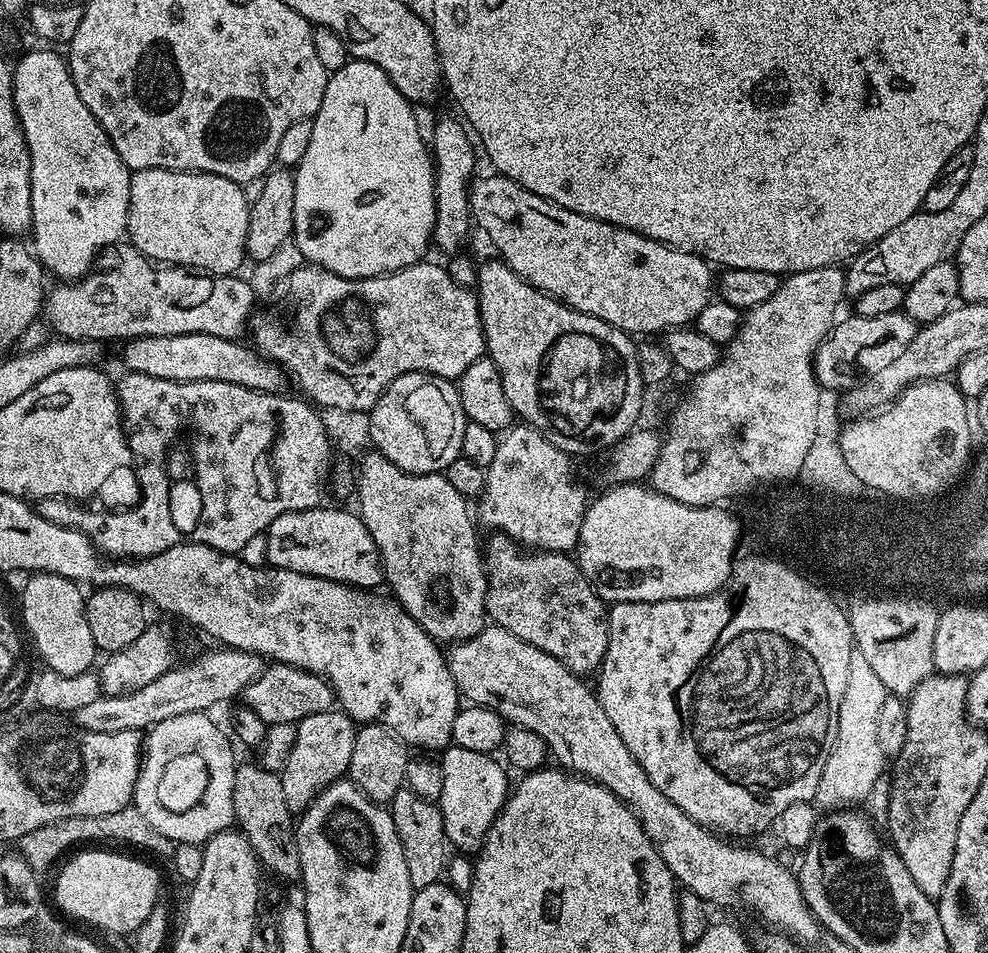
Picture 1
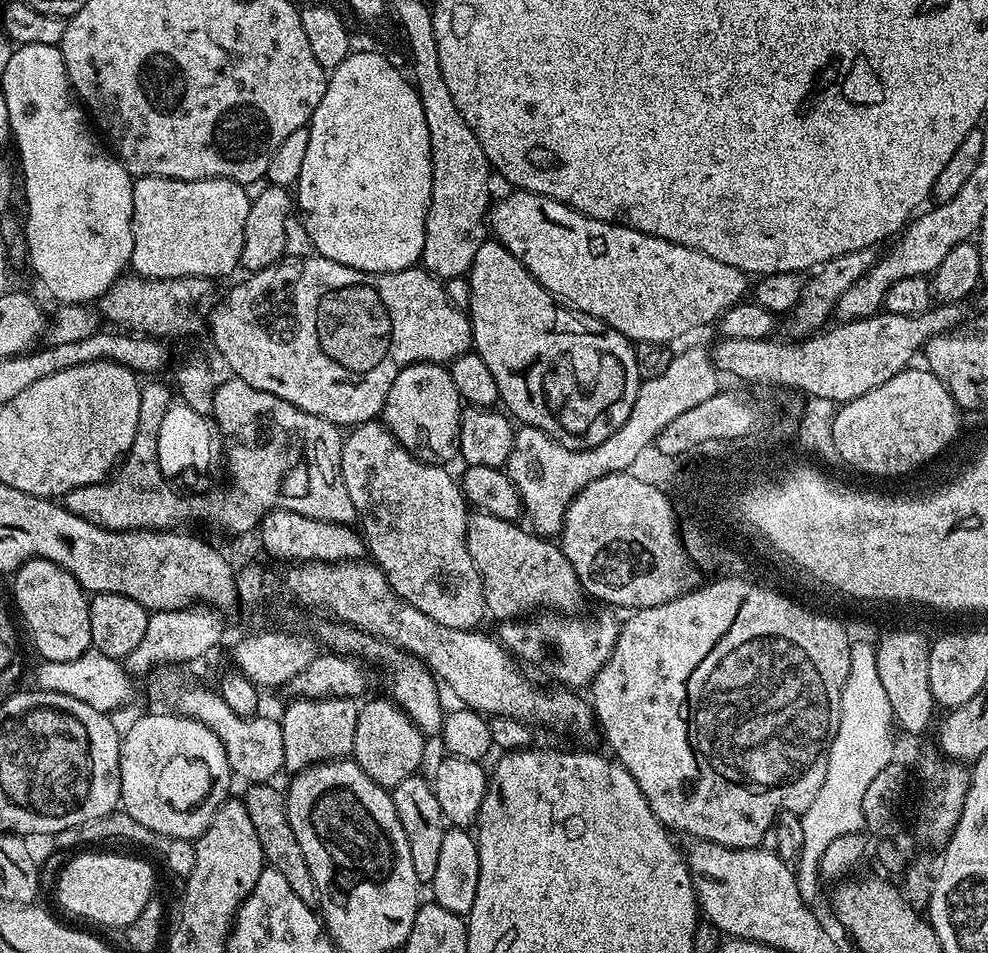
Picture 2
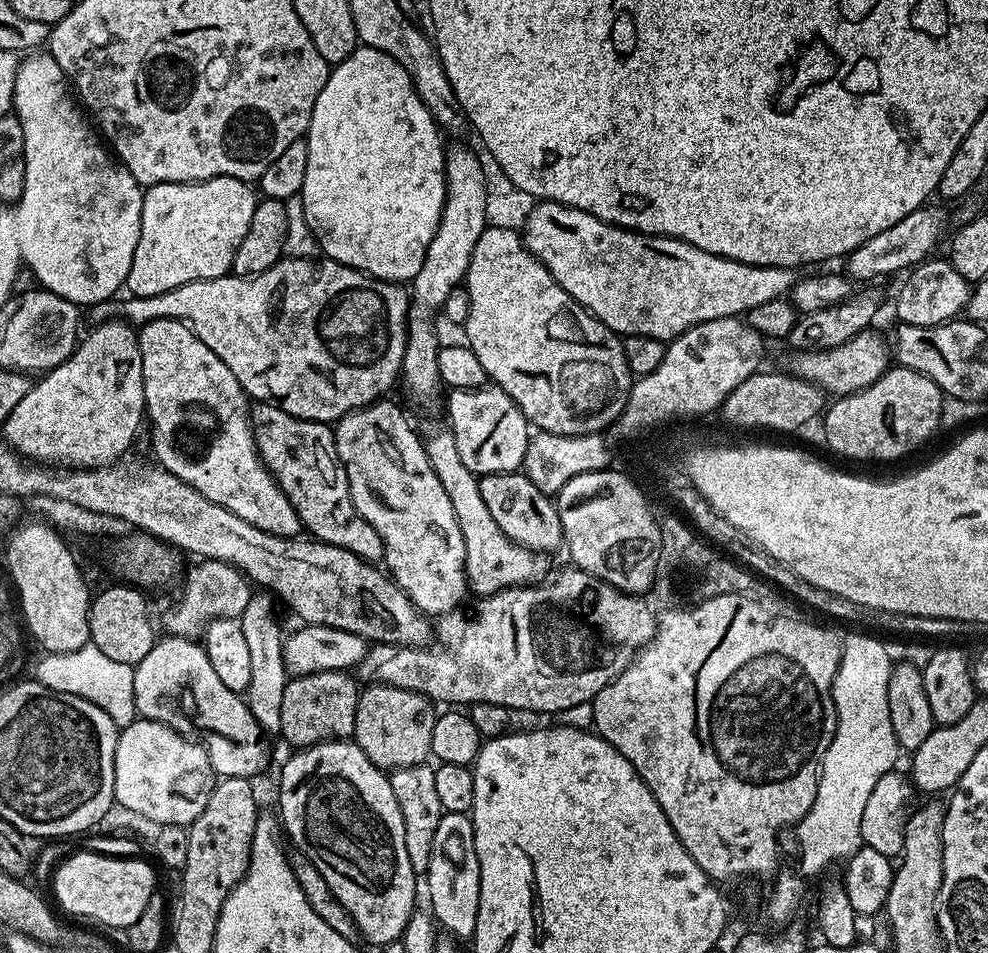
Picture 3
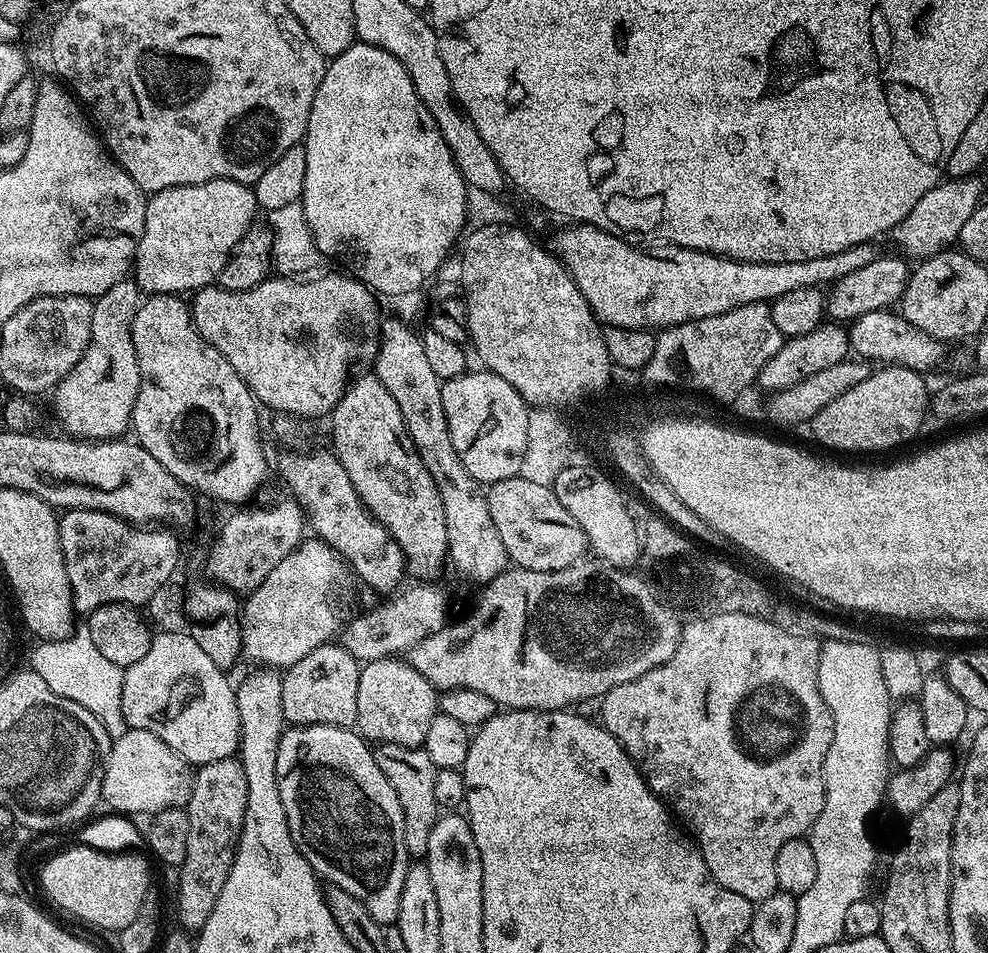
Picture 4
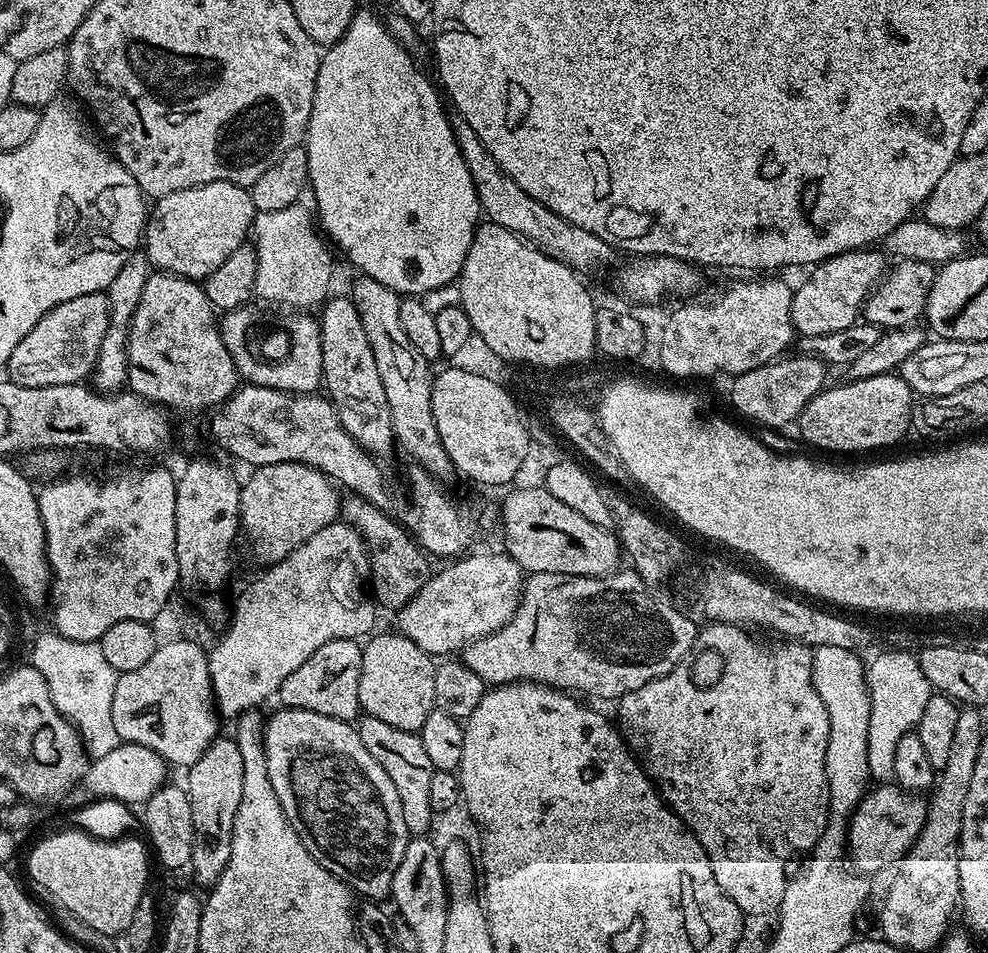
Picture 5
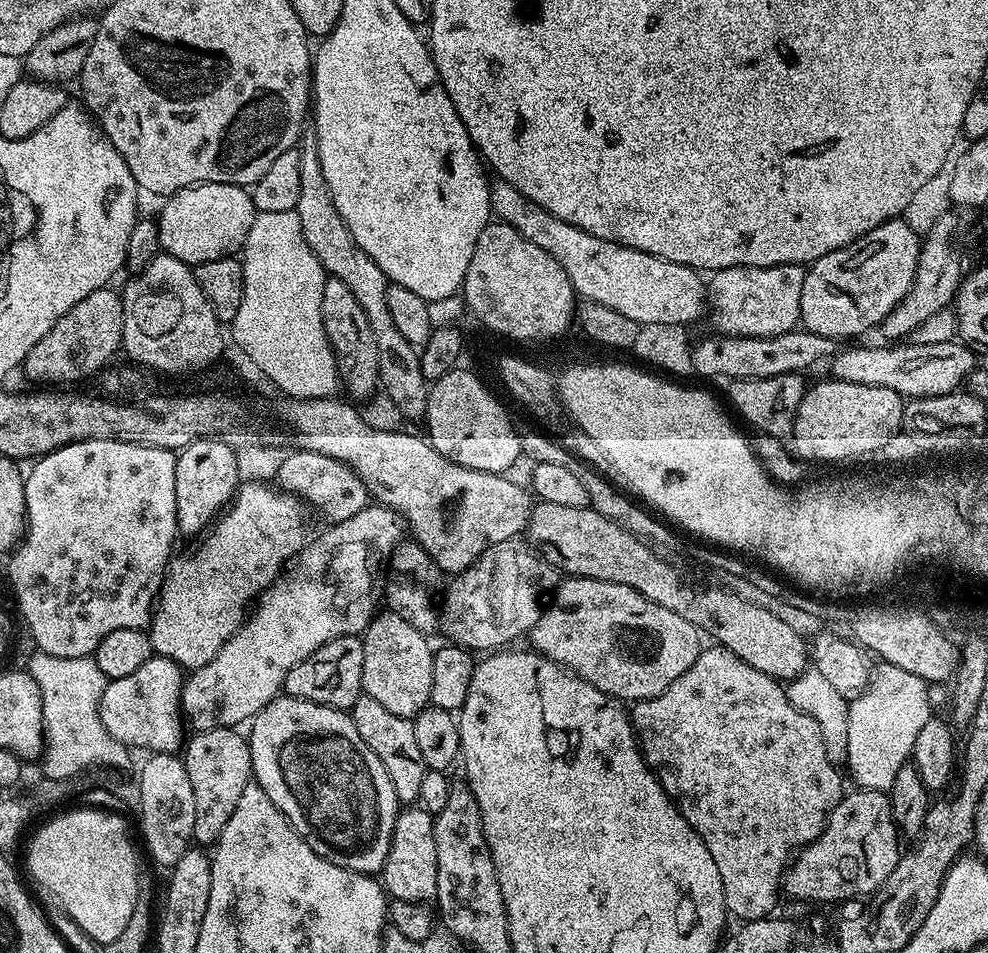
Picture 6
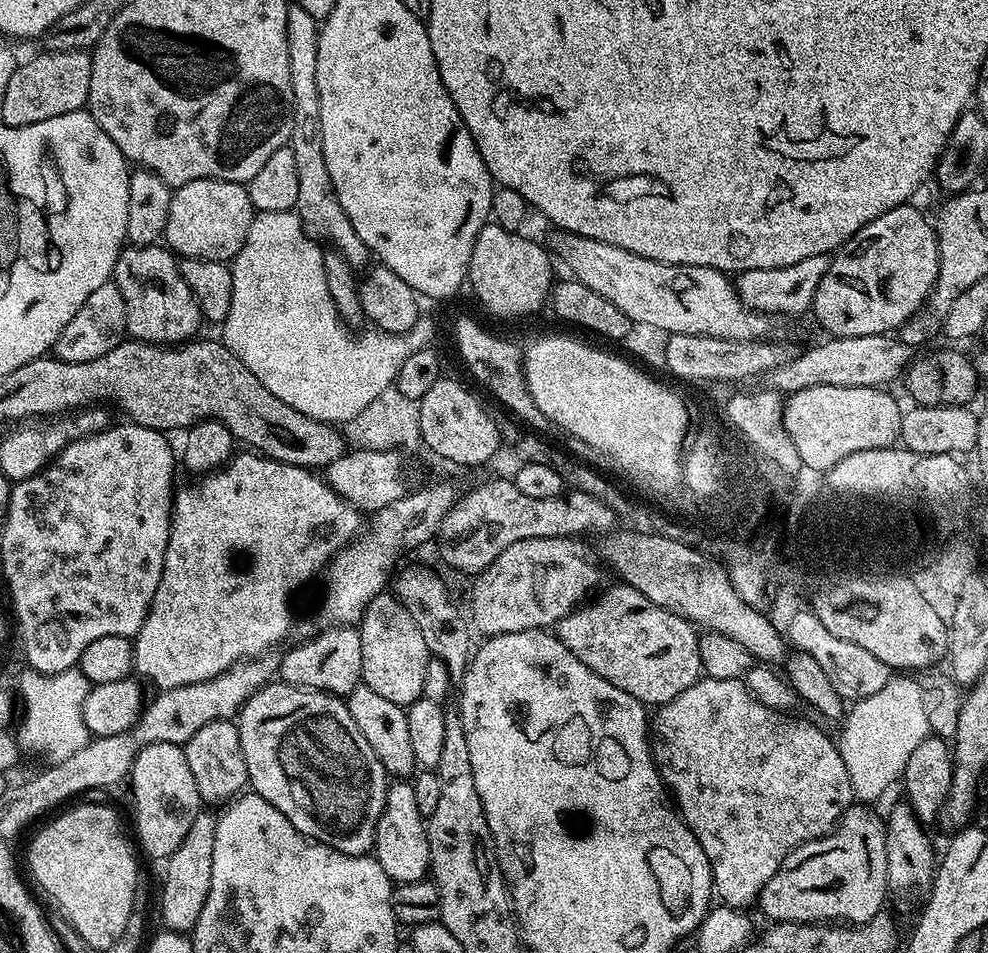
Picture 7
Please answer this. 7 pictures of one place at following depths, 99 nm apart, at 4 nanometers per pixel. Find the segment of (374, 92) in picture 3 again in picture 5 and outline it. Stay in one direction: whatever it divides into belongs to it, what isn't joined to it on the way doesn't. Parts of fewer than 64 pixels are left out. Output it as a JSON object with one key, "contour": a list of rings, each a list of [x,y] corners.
{"contour":[[[357,11],[356,17],[350,22],[342,39],[331,45],[320,57],[318,82],[314,90],[314,106],[306,133],[306,147],[308,150],[308,183],[310,192],[316,195],[314,212],[318,217],[318,224],[323,235],[327,239],[329,236],[344,251],[345,258],[357,268],[355,271],[359,275],[374,278],[374,282],[382,282],[382,286],[390,286],[390,290],[399,292],[405,297],[419,298],[430,290],[438,290],[442,286],[453,283],[459,277],[462,266],[466,262],[466,254],[470,250],[470,242],[481,223],[482,213],[478,194],[474,190],[474,178],[470,178],[470,170],[466,170],[462,150],[458,150],[458,142],[454,138],[449,113],[444,113],[445,101],[437,85],[435,83],[432,85],[428,81],[427,74],[412,61],[412,56],[408,52],[411,51],[388,31],[387,23],[383,19],[379,20],[372,12]]]}

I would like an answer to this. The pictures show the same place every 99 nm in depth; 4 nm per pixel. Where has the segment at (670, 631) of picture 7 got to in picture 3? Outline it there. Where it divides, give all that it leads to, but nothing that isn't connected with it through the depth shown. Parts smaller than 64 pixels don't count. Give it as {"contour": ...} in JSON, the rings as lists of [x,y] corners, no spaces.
{"contour":[[[567,566],[561,572],[553,571],[543,582],[538,584],[519,584],[516,588],[507,588],[501,592],[495,592],[489,596],[481,596],[473,599],[473,604],[461,606],[453,612],[439,617],[434,628],[434,636],[440,640],[440,648],[429,646],[426,648],[407,648],[401,644],[373,643],[368,652],[362,658],[362,662],[356,665],[354,676],[361,685],[389,684],[402,690],[410,690],[422,694],[426,699],[440,706],[471,706],[482,702],[494,702],[498,706],[506,706],[510,710],[520,712],[568,712],[579,704],[587,705],[598,693],[608,685],[615,676],[626,670],[636,653],[645,648],[652,641],[652,635],[656,633],[658,623],[657,613],[648,609],[648,604],[639,595],[631,592],[619,592],[614,586],[610,586],[605,580],[594,578],[589,572],[584,572],[575,566]]]}

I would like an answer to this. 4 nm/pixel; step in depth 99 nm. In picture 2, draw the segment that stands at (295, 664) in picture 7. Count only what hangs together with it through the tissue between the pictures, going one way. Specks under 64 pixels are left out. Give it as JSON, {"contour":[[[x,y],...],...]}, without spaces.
{"contour":[[[352,698],[325,700],[293,699],[292,705],[279,717],[282,726],[284,767],[289,773],[303,772],[316,764],[351,757],[354,746],[354,726],[358,726],[360,704]]]}

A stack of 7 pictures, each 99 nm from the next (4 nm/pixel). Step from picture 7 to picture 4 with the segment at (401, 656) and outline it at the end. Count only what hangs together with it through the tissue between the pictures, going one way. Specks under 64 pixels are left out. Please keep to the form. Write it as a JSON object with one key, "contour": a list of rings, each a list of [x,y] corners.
{"contour":[[[387,656],[377,660],[367,661],[361,667],[358,678],[358,718],[355,731],[365,740],[376,744],[397,744],[407,748],[419,748],[426,742],[426,734],[430,730],[430,722],[438,715],[438,689],[414,666],[408,664],[407,659]]]}

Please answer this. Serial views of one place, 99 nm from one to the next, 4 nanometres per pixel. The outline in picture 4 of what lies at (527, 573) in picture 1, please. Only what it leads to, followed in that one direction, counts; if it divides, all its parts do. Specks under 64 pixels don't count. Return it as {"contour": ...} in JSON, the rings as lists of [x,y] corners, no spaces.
{"contour":[[[385,319],[380,326],[380,335],[382,339],[376,352],[374,374],[382,386],[394,394],[394,402],[398,402],[398,410],[402,410],[418,458],[422,458],[422,466],[426,466],[430,478],[434,478],[434,486],[438,486],[446,518],[448,560],[451,567],[453,564],[466,579],[487,586],[509,568],[510,561],[488,513],[485,489],[472,477],[470,470],[462,466],[462,458],[458,458],[458,450],[454,450],[454,442],[450,442],[446,410],[442,410],[442,382],[426,363],[420,336],[412,333],[402,321]]]}

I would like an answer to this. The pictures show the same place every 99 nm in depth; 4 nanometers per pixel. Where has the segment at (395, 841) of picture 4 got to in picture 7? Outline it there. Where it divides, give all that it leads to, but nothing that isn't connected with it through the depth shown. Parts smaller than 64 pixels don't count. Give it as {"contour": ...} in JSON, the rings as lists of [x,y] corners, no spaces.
{"contour":[[[269,682],[260,688],[253,696],[244,703],[238,713],[238,727],[242,738],[242,754],[246,754],[246,770],[251,791],[257,792],[270,806],[282,810],[286,818],[303,836],[316,840],[319,844],[330,846],[342,854],[351,856],[366,856],[373,851],[376,842],[376,827],[378,818],[386,806],[386,794],[388,793],[389,777],[386,775],[382,762],[370,750],[366,738],[362,738],[362,730],[354,726],[354,718],[350,718],[350,710],[347,703],[341,697],[332,696],[329,692],[315,692],[312,688],[299,688],[293,684],[283,682]]]}

